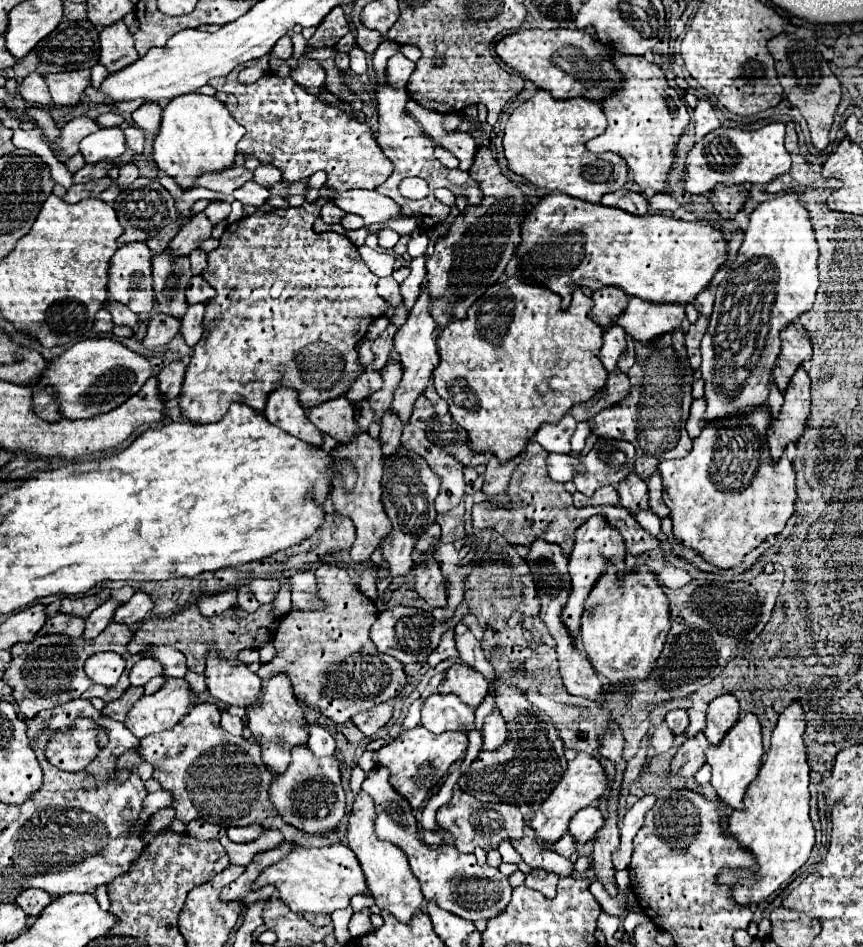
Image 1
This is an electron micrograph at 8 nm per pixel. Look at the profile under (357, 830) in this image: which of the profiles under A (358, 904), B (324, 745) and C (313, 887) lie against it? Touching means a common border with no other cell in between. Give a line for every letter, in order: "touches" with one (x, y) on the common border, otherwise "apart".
A: touches (373, 898)
B: apart
C: touches (360, 867)

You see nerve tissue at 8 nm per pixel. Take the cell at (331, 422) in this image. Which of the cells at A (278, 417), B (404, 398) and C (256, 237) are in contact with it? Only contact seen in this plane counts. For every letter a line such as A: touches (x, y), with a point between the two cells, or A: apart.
A: touches (312, 422)
B: apart
C: touches (325, 401)

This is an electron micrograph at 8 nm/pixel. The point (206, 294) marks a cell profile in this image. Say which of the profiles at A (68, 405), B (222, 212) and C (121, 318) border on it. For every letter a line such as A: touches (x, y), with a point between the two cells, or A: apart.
A: apart
B: apart
C: apart

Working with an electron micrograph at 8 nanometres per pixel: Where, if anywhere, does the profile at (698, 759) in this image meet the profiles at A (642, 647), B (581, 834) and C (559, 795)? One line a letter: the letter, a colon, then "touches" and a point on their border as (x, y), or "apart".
A: apart
B: apart
C: apart

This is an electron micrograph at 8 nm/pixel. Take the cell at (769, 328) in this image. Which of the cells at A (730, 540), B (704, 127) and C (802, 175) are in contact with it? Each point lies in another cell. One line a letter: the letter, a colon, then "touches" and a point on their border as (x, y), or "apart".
A: touches (735, 415)
B: apart
C: touches (787, 191)

